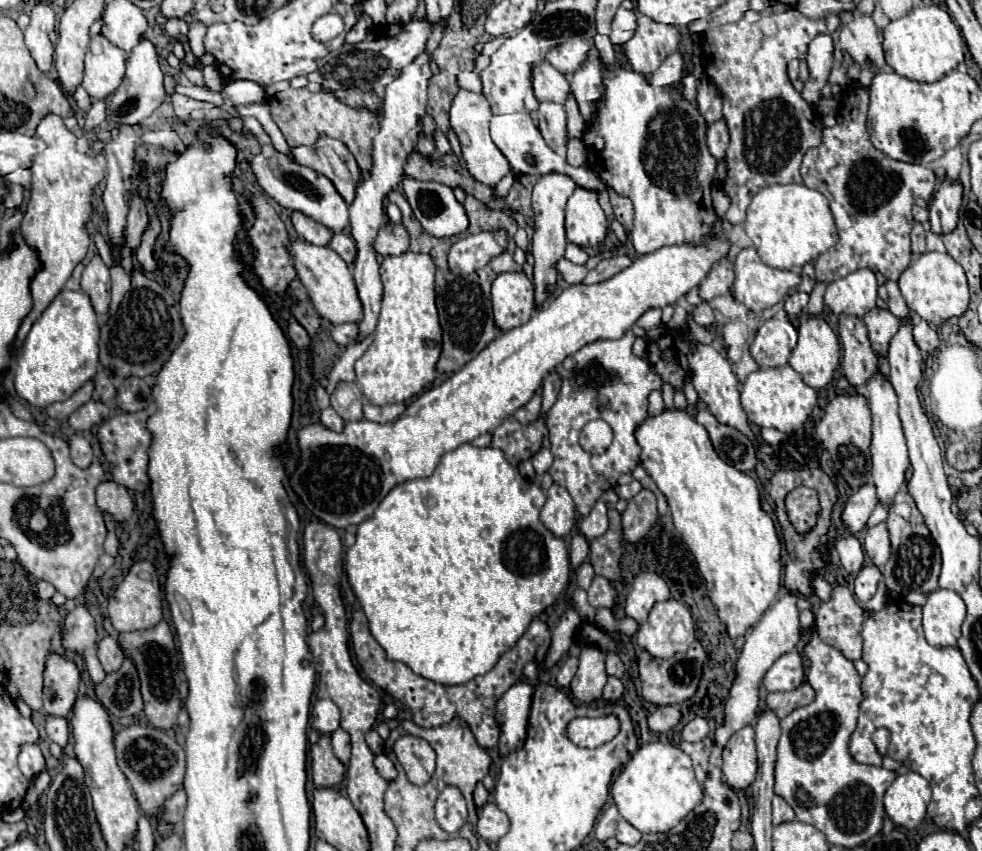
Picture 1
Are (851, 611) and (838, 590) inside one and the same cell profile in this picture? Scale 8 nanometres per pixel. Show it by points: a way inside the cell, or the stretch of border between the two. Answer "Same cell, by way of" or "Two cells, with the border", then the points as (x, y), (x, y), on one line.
Same cell, by way of (845, 602)

